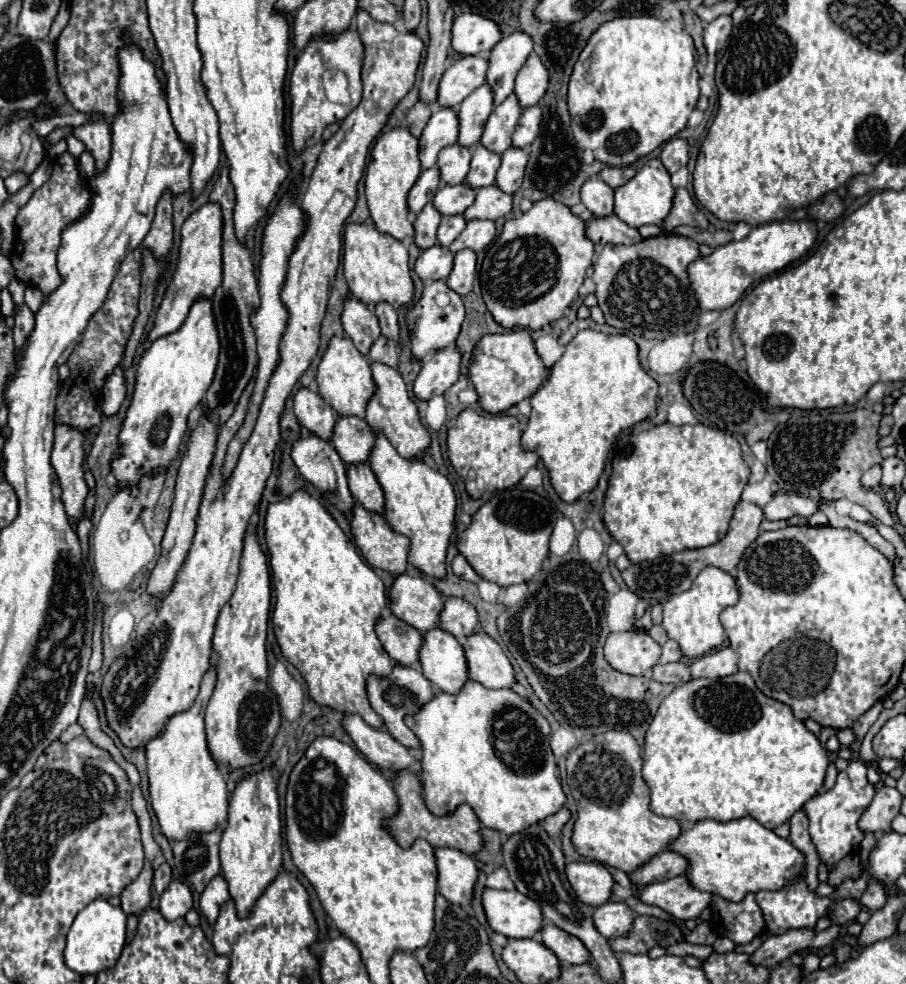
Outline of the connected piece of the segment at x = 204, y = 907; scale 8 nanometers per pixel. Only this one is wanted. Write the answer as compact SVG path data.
M219 873L219 875L215 875L215 877L207 883L207 887L205 887L205 891L201 893L201 899L199 899L201 911L203 911L203 915L209 919L209 923L215 923L215 919L217 919L217 915L219 915L219 907L221 907L221 903L225 903L227 899L229 899L227 881L225 881L225 877Z

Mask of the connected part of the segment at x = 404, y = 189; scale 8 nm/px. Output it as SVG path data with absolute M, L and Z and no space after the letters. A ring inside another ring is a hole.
M393 129L389 133L383 133L371 151L371 163L367 165L365 175L365 195L371 211L371 219L379 233L391 235L397 241L403 241L405 237L415 235L415 227L409 221L409 205L407 195L415 181L421 175L421 161L419 161L419 145L413 135L409 135L407 129Z

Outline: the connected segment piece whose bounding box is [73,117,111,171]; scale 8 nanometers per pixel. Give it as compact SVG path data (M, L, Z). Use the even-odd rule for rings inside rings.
M97 117L97 121L93 121L93 123L75 127L73 135L93 155L97 171L105 171L105 167L109 163L109 151L111 151L111 131L107 127L107 121L103 117Z

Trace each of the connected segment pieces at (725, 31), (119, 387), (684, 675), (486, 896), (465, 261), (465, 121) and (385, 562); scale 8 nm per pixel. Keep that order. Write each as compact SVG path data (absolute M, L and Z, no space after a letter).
M721 15L707 25L703 41L705 41L705 47L707 47L709 55L715 55L727 43L727 39L731 35L731 29L733 29L733 21L731 21L729 15Z
M117 365L101 389L101 411L103 411L103 415L113 417L119 411L121 403L125 401L125 395L127 395L125 371L121 365Z
M683 661L667 663L667 665L655 665L653 667L653 679L659 683L671 683L671 685L683 685L691 679L691 671Z
M483 891L483 909L489 925L509 939L531 939L543 927L543 913L537 901L519 891Z
M461 249L455 255L455 265L453 265L451 275L447 277L447 285L453 291L457 291L461 297L465 297L473 289L475 261L477 261L477 255L473 249Z
M489 83L477 87L463 103L457 107L459 115L459 145L475 147L483 135L485 121L493 111L493 89Z
M355 505L351 515L351 529L357 547L371 567L389 571L393 577L399 577L407 571L409 557L409 539L395 533L385 517L365 511L361 505Z

